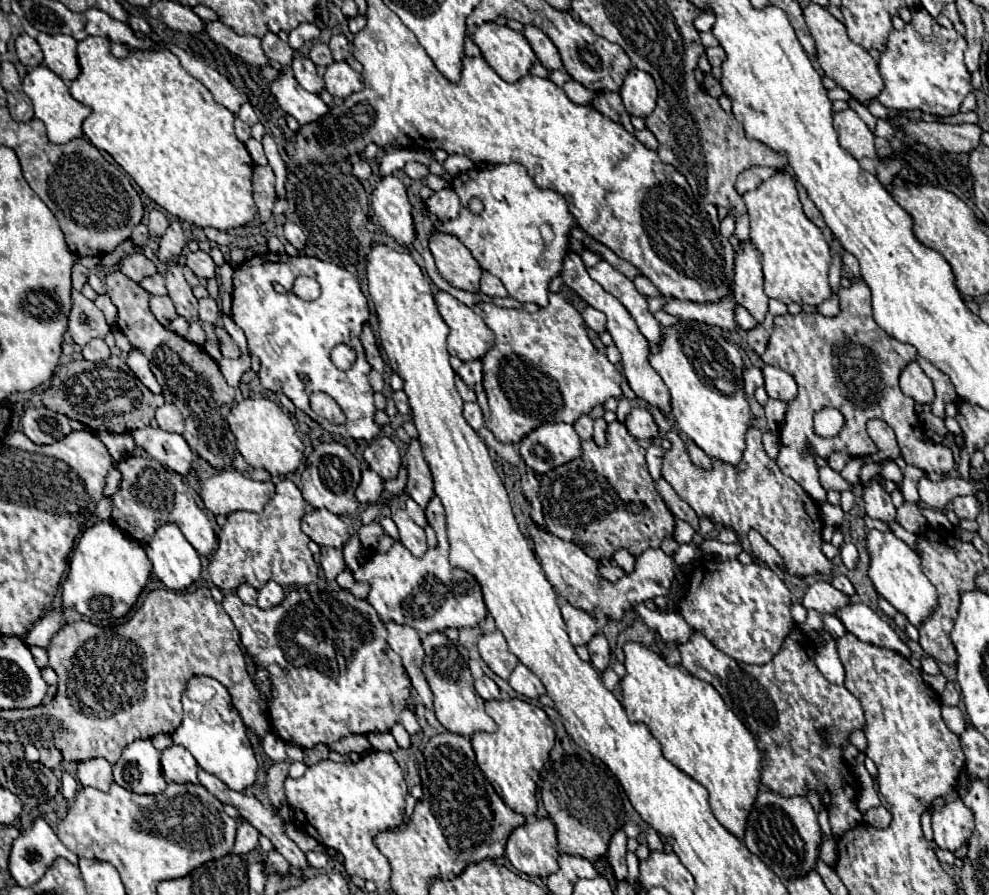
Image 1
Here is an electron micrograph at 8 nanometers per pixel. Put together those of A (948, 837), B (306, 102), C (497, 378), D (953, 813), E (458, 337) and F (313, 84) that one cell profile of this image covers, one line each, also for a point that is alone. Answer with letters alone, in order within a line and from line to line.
A D
B
C
E
F

